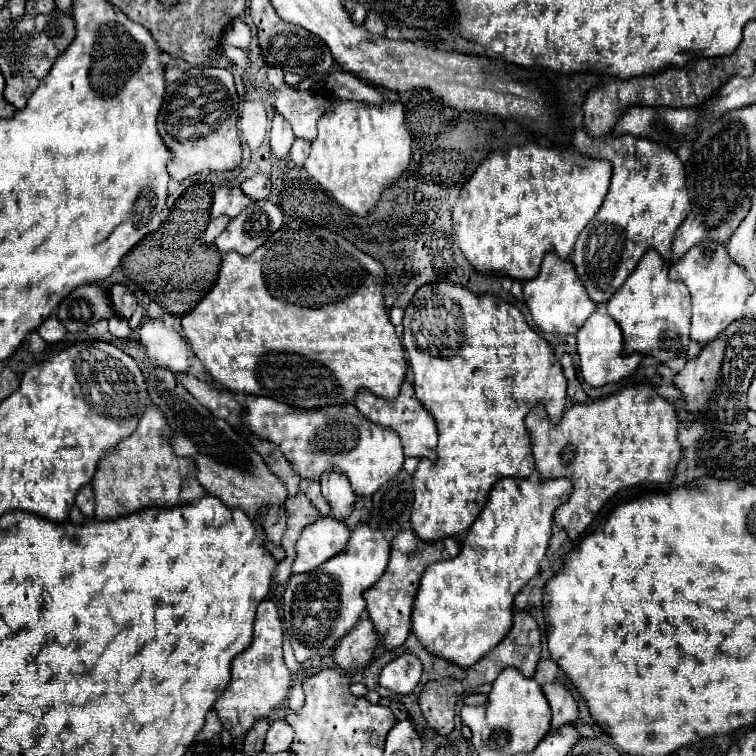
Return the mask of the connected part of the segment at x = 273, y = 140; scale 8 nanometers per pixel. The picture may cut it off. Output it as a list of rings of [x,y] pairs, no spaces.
[[[276,114],[272,120],[272,132],[270,132],[270,146],[276,158],[286,158],[290,152],[290,146],[294,142],[292,126],[284,120],[284,116]]]

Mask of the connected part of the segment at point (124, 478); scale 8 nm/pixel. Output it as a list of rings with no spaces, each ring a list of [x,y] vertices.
[[[150,404],[140,418],[136,430],[122,438],[112,450],[108,450],[92,478],[94,500],[96,500],[96,518],[116,518],[122,514],[136,512],[150,506],[178,506],[190,500],[204,496],[204,488],[196,478],[196,464],[192,458],[180,458],[172,448],[172,428],[168,428],[164,412]]]

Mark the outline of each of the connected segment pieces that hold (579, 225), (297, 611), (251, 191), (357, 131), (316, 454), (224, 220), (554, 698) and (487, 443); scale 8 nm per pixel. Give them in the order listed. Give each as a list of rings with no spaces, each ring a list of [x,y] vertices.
[[[530,141],[493,151],[464,184],[460,198],[452,208],[458,246],[478,272],[500,272],[516,280],[532,280],[538,276],[546,252],[556,252],[560,258],[570,256],[578,234],[602,206],[610,186],[610,176],[612,164],[608,160],[598,160],[575,151],[570,154],[564,147],[548,148]]]
[[[366,524],[354,528],[348,546],[318,566],[316,570],[294,574],[284,592],[282,620],[298,662],[308,662],[316,656],[330,656],[336,644],[358,624],[366,610],[364,592],[372,588],[384,574],[390,558],[390,544],[382,532],[370,530]]]
[[[256,174],[256,176],[248,178],[248,180],[244,180],[244,182],[240,184],[240,188],[242,188],[242,192],[244,192],[248,198],[252,198],[252,200],[262,200],[262,198],[268,198],[268,194],[270,194],[270,180],[268,180],[268,176],[264,176],[264,174]]]
[[[332,100],[328,110],[318,120],[318,136],[312,140],[310,156],[304,160],[304,168],[312,180],[316,180],[324,190],[332,192],[334,200],[342,204],[352,214],[364,216],[368,214],[380,198],[380,192],[390,186],[400,174],[406,170],[412,154],[412,136],[406,126],[404,106],[400,102],[384,102],[384,104],[368,104],[368,102],[352,102],[352,100]]]
[[[248,396],[244,404],[244,424],[260,438],[274,442],[290,460],[300,478],[320,480],[324,468],[340,468],[352,484],[354,494],[372,496],[392,480],[404,464],[400,438],[386,428],[372,424],[354,404],[304,410],[264,396]]]
[[[220,216],[220,218],[214,218],[214,220],[210,220],[210,224],[208,224],[208,228],[206,228],[206,234],[204,234],[204,240],[208,242],[208,244],[212,244],[214,242],[214,238],[226,228],[226,224],[228,224],[228,216]]]
[[[554,682],[554,684],[546,684],[542,692],[552,708],[552,730],[558,730],[566,724],[574,724],[578,720],[578,706],[568,688]]]
[[[424,284],[416,290],[416,294],[412,296],[412,302],[404,308],[404,336],[402,336],[402,342],[404,342],[404,348],[408,352],[408,362],[410,362],[410,368],[414,372],[414,390],[416,390],[416,398],[422,402],[422,406],[434,416],[436,420],[436,426],[438,426],[438,460],[436,463],[428,460],[428,458],[420,459],[416,472],[414,472],[414,504],[412,504],[412,514],[410,514],[410,520],[412,520],[412,528],[416,534],[420,534],[420,538],[424,542],[436,542],[438,538],[446,538],[446,536],[460,536],[462,532],[466,532],[472,522],[476,520],[476,516],[480,514],[480,508],[484,508],[486,500],[488,500],[488,494],[490,494],[490,488],[494,486],[496,480],[504,478],[504,476],[520,476],[520,478],[526,478],[534,472],[534,458],[532,458],[532,442],[528,438],[528,430],[526,430],[526,424],[524,424],[524,418],[528,414],[528,408],[536,402],[544,402],[546,404],[546,410],[548,410],[548,416],[550,420],[560,420],[564,408],[566,408],[566,378],[564,378],[564,372],[562,372],[562,366],[560,362],[556,360],[554,356],[554,348],[542,338],[538,336],[524,320],[522,312],[510,304],[510,302],[504,302],[504,300],[498,300],[490,294],[482,294],[480,300],[478,300],[478,294],[474,294],[472,290],[468,290],[466,286],[462,284]]]

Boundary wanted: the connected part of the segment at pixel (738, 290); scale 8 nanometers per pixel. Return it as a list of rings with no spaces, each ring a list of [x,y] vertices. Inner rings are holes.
[[[698,244],[690,248],[678,262],[670,266],[670,278],[682,280],[692,294],[692,326],[690,338],[706,344],[712,342],[724,328],[744,314],[744,302],[752,292],[752,280],[744,266],[736,264],[722,244]]]

